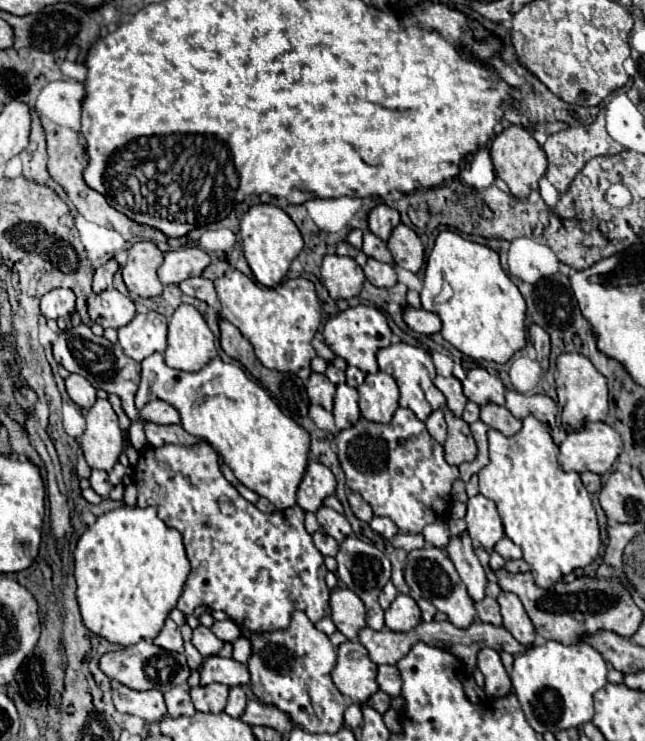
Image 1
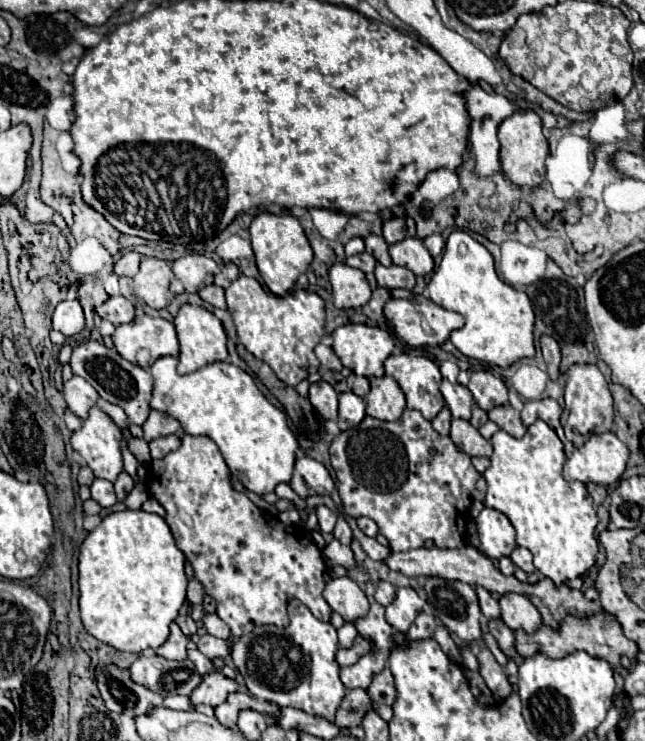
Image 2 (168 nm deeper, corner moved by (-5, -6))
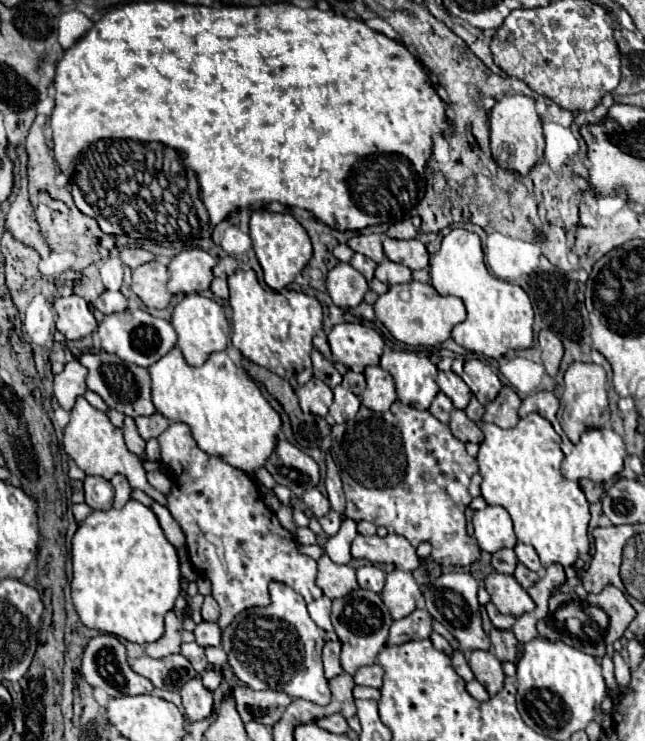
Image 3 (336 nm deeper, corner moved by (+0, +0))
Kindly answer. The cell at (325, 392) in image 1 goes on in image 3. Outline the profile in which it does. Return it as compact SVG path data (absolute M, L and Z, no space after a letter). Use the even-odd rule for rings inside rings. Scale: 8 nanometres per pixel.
M310 378L304 386L296 390L300 398L300 406L304 412L312 412L316 416L326 416L332 404L332 390L320 378Z

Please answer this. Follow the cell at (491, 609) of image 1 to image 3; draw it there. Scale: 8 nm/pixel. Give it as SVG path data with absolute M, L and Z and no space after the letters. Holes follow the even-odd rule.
M492 628L492 632L490 632L490 642L492 642L492 646L494 646L496 658L500 658L502 662L504 662L504 660L510 660L510 662L516 660L518 640L516 640L516 636L514 636L510 630Z

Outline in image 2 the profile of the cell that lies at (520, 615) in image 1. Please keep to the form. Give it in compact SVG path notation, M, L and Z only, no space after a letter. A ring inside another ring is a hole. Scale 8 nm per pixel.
M507 592L499 598L499 604L503 612L501 618L511 630L535 632L541 626L541 614L527 596Z

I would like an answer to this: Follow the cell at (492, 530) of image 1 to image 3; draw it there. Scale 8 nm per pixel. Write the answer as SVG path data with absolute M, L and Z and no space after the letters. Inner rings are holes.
M486 506L484 510L476 510L472 524L474 524L474 538L480 550L494 554L500 548L516 546L512 518L502 506Z

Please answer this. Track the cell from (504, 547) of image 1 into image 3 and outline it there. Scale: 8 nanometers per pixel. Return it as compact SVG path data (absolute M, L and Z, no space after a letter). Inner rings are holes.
M518 542L518 544L514 546L514 552L516 552L518 562L522 562L526 568L530 568L530 570L538 570L538 568L542 566L540 560L538 560L538 556L536 556L536 550L534 550L532 546Z

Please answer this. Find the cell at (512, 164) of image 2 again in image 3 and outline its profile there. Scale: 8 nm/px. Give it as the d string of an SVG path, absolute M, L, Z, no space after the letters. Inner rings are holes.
M522 94L504 96L492 108L492 112L490 112L490 146L492 146L492 158L500 168L518 172L522 176L530 174L530 170L544 156L542 122L536 114L536 104L532 98L522 96Z

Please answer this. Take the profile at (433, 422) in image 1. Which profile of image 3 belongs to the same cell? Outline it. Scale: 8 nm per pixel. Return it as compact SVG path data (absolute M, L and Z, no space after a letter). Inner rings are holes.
M440 392L428 410L432 412L432 416L436 416L440 422L444 422L444 424L446 424L446 422L448 422L448 418L450 418L452 408L454 408L454 406L452 406L452 400L450 400L446 394L442 394L442 392Z

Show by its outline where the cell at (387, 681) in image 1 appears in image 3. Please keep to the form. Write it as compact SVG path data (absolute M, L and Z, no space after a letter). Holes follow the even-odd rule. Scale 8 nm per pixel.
M372 664L372 666L364 666L360 668L360 672L356 672L354 682L362 684L362 686L370 686L370 688L380 688L384 680L384 668L380 668L380 664Z

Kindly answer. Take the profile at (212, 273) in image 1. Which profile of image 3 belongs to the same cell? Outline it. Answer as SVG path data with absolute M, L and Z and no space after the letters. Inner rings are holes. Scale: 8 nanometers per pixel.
M230 256L222 258L213 269L213 274L218 278L228 278L232 272L236 272L238 263L236 259Z

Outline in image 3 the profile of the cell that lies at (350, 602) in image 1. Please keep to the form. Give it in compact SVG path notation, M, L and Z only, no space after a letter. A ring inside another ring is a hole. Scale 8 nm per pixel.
M326 554L318 560L318 588L330 598L344 598L348 592L354 592L358 588L356 582L356 570L352 566L340 566L334 564Z

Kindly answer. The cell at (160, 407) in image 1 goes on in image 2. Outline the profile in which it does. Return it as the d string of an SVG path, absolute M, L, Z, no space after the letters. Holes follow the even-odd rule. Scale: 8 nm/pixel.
M151 410L149 418L143 424L143 432L145 432L147 442L151 442L155 438L161 438L161 436L177 434L179 430L181 430L181 424L175 418L171 418L169 414L157 412L157 410Z

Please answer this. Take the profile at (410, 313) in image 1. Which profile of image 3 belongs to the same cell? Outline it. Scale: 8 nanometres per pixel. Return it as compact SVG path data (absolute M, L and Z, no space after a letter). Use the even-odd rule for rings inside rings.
M408 282L390 286L386 294L374 302L376 318L390 330L390 334L408 346L436 346L450 338L452 328L464 320L464 304L456 296L440 296L430 284Z

